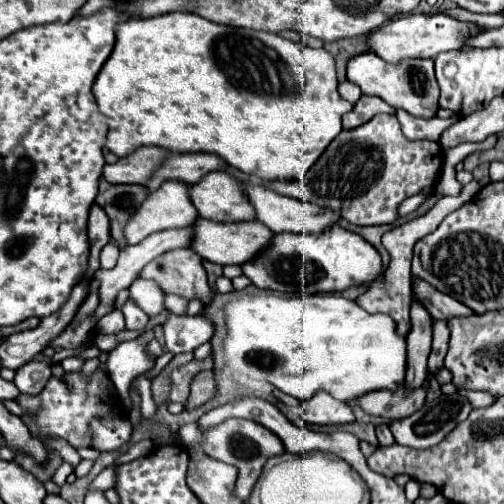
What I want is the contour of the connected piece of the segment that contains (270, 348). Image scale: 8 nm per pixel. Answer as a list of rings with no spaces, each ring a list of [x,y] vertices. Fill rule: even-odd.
[[[241,295],[225,307],[227,337],[223,351],[229,367],[243,371],[253,379],[263,379],[297,399],[311,399],[317,391],[325,391],[339,401],[355,401],[371,391],[397,391],[407,371],[407,341],[397,333],[397,323],[385,313],[367,313],[353,299],[341,295],[311,297],[263,297]]]

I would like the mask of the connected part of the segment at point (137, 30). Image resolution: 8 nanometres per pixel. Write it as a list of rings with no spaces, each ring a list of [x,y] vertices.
[[[171,11],[157,17],[147,19],[129,19],[125,23],[119,23],[117,29],[117,43],[115,51],[103,65],[101,73],[97,75],[97,83],[93,83],[93,95],[97,101],[97,111],[107,117],[107,149],[115,153],[117,157],[125,157],[131,151],[155,145],[163,147],[171,153],[211,153],[223,159],[227,165],[247,173],[255,175],[261,181],[289,181],[289,179],[303,179],[307,171],[315,165],[315,161],[321,157],[321,153],[327,149],[327,145],[341,133],[341,119],[345,113],[353,109],[353,105],[345,99],[341,99],[337,91],[337,75],[335,75],[335,61],[329,51],[325,49],[313,49],[305,43],[295,43],[289,39],[283,39],[275,33],[267,31],[253,31],[253,29],[237,29],[229,25],[219,25],[213,21],[207,21],[195,13],[185,11]]]

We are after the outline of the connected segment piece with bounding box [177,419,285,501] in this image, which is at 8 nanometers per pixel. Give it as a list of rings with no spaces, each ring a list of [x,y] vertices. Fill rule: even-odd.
[[[227,419],[227,421],[215,425],[207,431],[203,431],[199,427],[199,423],[185,423],[183,427],[179,427],[177,435],[187,447],[201,447],[209,457],[225,461],[229,465],[235,465],[239,469],[239,477],[237,477],[237,483],[235,483],[235,493],[233,493],[239,501],[247,501],[247,497],[251,495],[255,479],[259,479],[265,461],[269,457],[285,451],[281,439],[275,433],[271,433],[267,427],[263,427],[255,421],[249,421],[249,419]]]

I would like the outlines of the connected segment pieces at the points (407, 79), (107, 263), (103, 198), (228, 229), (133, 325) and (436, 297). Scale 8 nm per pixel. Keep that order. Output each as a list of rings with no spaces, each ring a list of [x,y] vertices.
[[[367,51],[347,61],[347,79],[367,95],[377,95],[395,109],[405,109],[415,117],[433,117],[439,109],[439,85],[433,71],[433,59],[403,59],[399,63],[387,63],[375,53]]]
[[[107,243],[101,251],[101,267],[103,269],[113,269],[113,265],[117,263],[119,257],[119,249],[113,243]]]
[[[101,179],[99,195],[95,203],[107,213],[111,221],[111,235],[113,241],[123,249],[123,223],[131,219],[139,203],[147,197],[147,191],[143,191],[143,185],[111,185],[105,179]]]
[[[197,217],[195,221],[195,235],[191,241],[191,249],[201,255],[201,259],[217,263],[217,265],[243,265],[255,253],[259,253],[271,241],[273,233],[263,227],[259,221],[235,221],[235,223],[219,223]]]
[[[127,299],[125,305],[121,307],[123,315],[125,315],[125,321],[127,321],[127,329],[141,329],[147,325],[149,317],[147,313],[133,301],[133,299]]]
[[[411,277],[411,283],[413,283],[411,285],[413,299],[419,301],[433,319],[449,319],[451,315],[467,317],[473,313],[463,303],[459,303],[457,299],[451,299],[449,295],[443,295],[441,291],[437,291],[435,287],[431,287],[427,281],[419,277]]]

